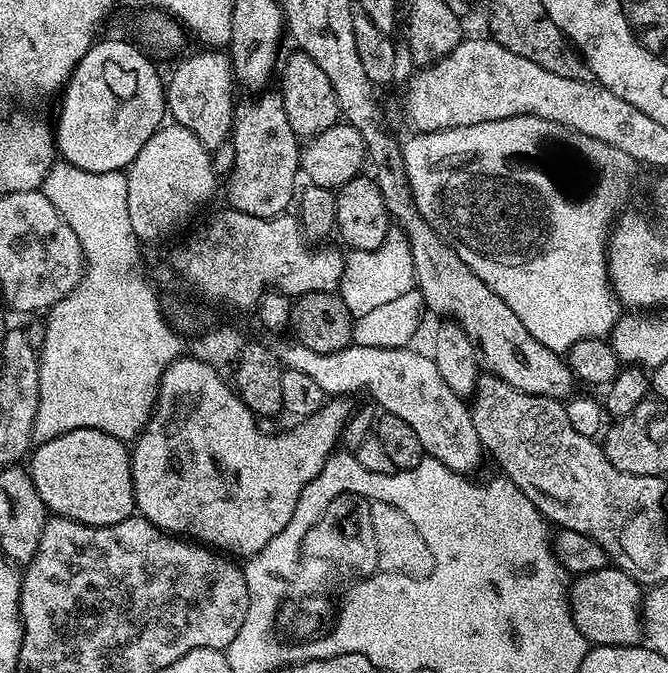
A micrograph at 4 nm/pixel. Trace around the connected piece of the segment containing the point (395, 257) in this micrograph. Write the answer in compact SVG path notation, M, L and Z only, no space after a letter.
M389 231L388 237L374 250L352 250L345 255L338 295L346 302L353 318L369 313L377 306L385 305L413 288L412 248L403 231Z

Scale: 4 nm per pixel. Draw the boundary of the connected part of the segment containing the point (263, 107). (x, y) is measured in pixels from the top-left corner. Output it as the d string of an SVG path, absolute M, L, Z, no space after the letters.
M264 90L253 95L253 100L245 104L237 103L234 108L234 119L232 122L232 134L230 141L235 150L233 170L226 177L228 183L228 201L233 208L237 208L242 214L254 214L254 218L274 218L285 215L289 211L288 203L293 203L297 195L296 172L301 171L300 154L302 151L301 141L294 134L290 126L290 118L286 118L284 103L279 91Z

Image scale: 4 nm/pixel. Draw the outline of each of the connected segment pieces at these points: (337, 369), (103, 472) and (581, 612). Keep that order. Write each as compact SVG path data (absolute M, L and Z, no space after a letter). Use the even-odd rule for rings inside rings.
M298 342L291 343L275 345L274 348L276 359L284 368L299 370L301 374L314 378L314 382L318 382L318 386L322 386L322 390L332 398L339 397L341 394L352 394L348 392L356 392L359 388L368 388L369 394L373 396L371 399L385 413L392 413L402 418L403 422L406 422L418 434L418 439L427 455L433 456L438 462L442 462L455 472L475 473L475 468L480 464L482 449L478 430L474 430L471 407L463 397L454 394L450 386L446 386L446 378L438 374L438 366L432 361L431 355L424 353L423 356L422 353L415 352L412 346L375 348L374 346L358 346L353 343L337 352L318 354L318 350L310 350Z
M79 428L36 444L30 456L31 460L32 481L49 513L67 516L69 520L77 520L90 526L110 526L122 522L137 511L136 495L132 485L132 457L129 445L125 441L114 438L102 430Z
M607 566L571 581L568 607L572 621L592 646L636 646L642 640L642 586L621 568Z

